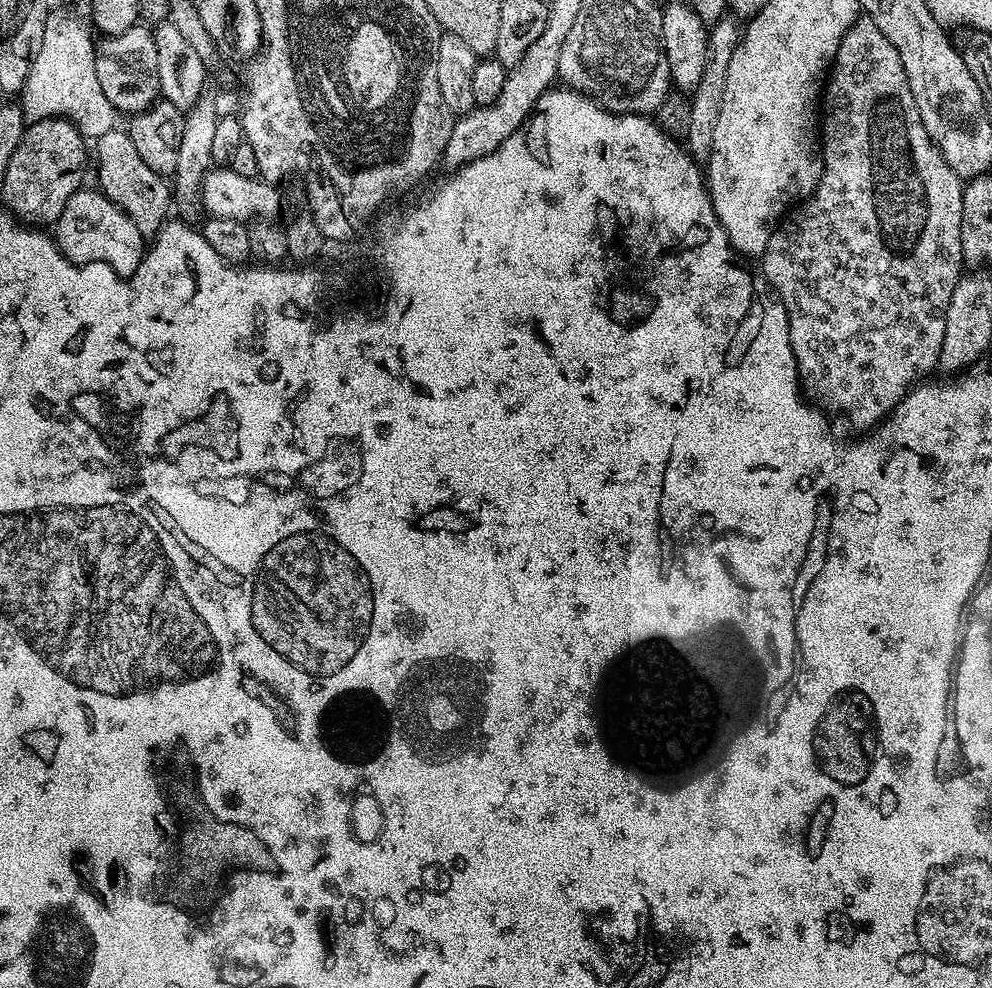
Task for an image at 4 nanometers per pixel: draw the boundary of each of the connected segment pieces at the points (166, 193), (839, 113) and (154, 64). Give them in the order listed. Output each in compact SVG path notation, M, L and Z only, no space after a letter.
M113 130L102 134L94 140L94 146L94 164L96 160L96 172L100 175L99 191L123 209L144 237L155 237L165 220L169 219L170 209L174 204L174 192L169 181L150 170L146 162L142 162L142 157L127 131Z
M863 14L856 17L850 30L846 30L826 76L826 87L822 92L822 155L824 169L815 192L799 201L777 224L758 264L764 267L764 276L769 284L767 287L774 290L776 299L788 315L788 333L803 395L825 409L844 412L850 427L871 430L904 401L904 397L927 377L924 375L932 367L935 369L940 363L942 338L946 334L946 310L950 306L950 294L960 281L964 264L960 237L964 184L946 158L942 158L930 134L926 134L926 126L922 126L922 114L918 114L914 94L910 94L906 70L902 66L902 58L898 58L898 50L894 50L890 38L886 38L886 34L874 26L871 18Z
M137 26L117 36L104 36L96 44L96 57L99 60L98 78L102 84L102 91L108 96L117 113L144 112L156 103L161 95L158 50L149 29Z

